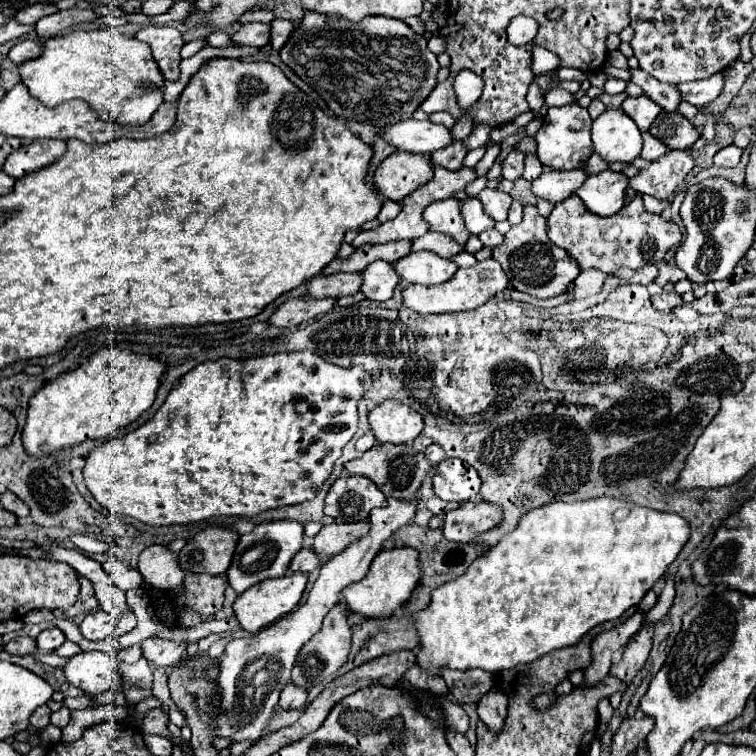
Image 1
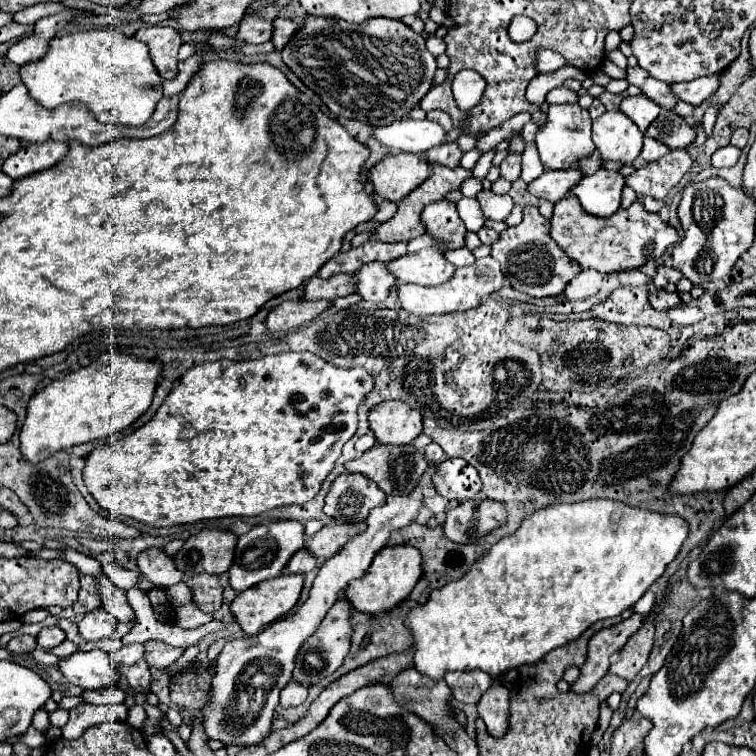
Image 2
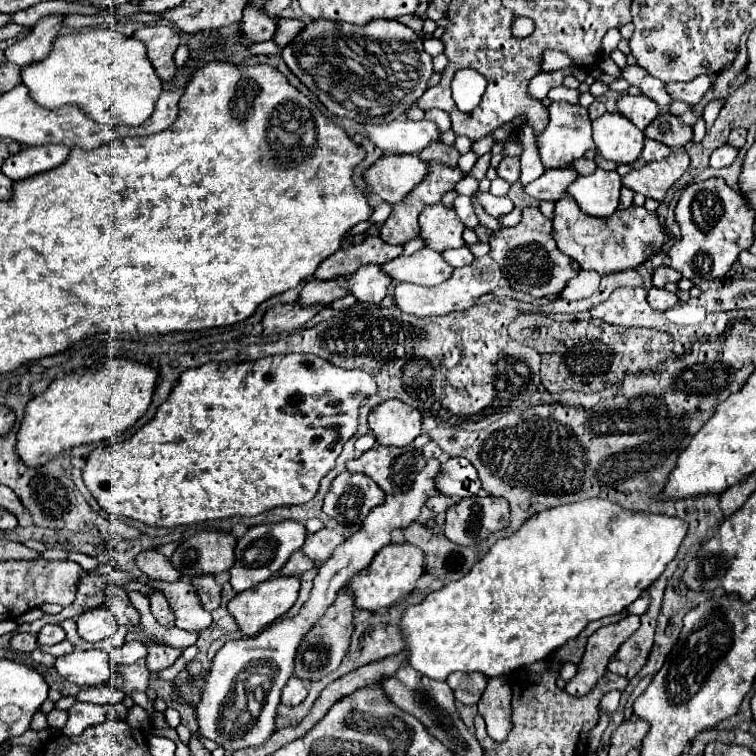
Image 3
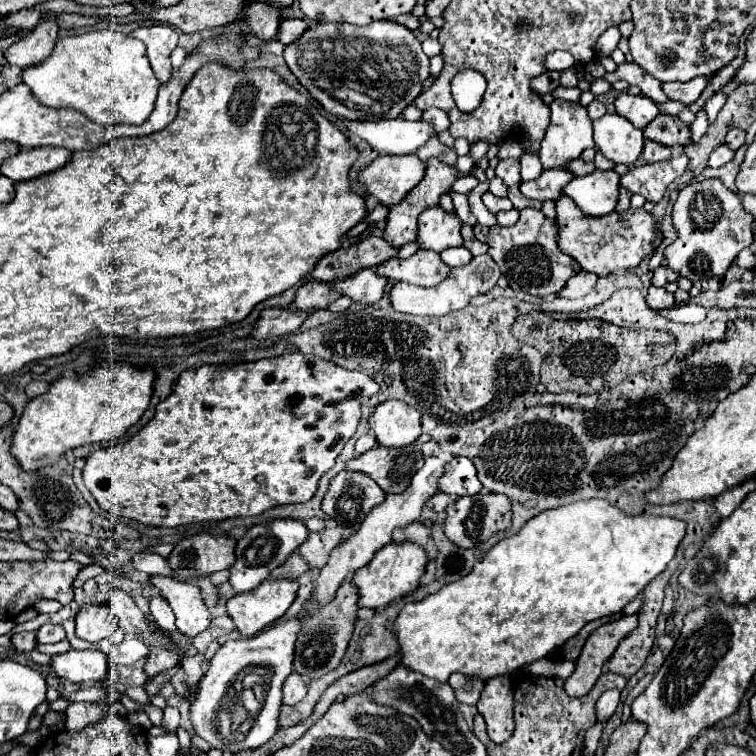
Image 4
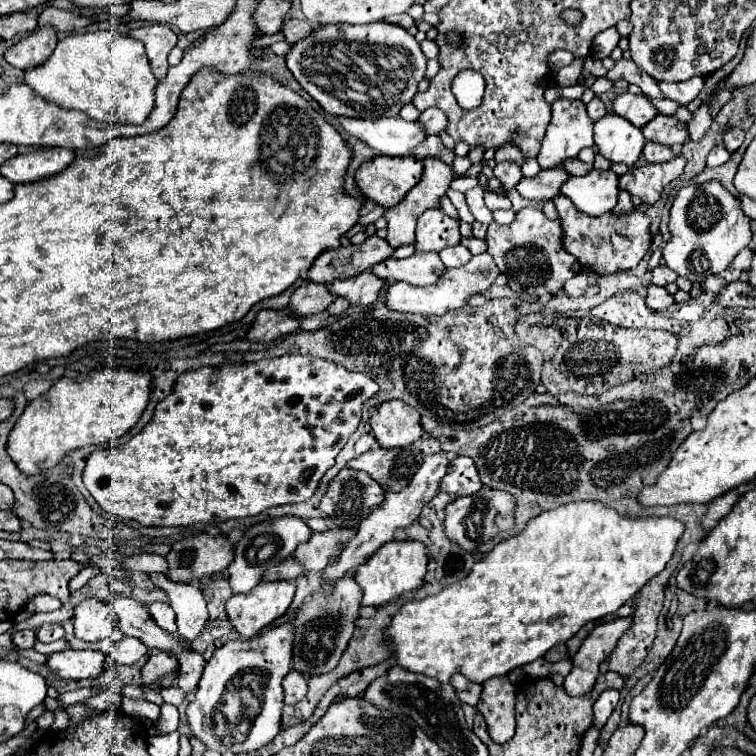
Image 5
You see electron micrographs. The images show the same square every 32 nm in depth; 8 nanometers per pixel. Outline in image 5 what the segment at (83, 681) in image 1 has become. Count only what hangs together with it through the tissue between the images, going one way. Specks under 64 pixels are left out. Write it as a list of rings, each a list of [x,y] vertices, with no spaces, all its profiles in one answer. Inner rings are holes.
[[[72,650],[54,652],[48,656],[46,666],[60,678],[88,680],[104,672],[104,654],[94,650]]]

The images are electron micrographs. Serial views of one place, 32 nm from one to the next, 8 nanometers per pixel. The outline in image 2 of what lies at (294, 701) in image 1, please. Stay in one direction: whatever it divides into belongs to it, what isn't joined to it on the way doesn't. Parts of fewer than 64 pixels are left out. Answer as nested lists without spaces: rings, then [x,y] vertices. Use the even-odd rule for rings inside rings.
[[[290,680],[290,682],[284,686],[284,690],[280,692],[280,704],[282,704],[284,708],[300,706],[300,704],[306,700],[306,696],[308,696],[308,690],[306,690],[302,684],[298,684],[298,680]]]

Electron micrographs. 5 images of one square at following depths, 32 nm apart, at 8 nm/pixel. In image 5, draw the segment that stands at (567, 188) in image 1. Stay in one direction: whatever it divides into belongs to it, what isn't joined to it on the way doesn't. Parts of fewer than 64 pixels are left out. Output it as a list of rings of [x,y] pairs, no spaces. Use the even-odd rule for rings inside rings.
[[[562,168],[540,170],[534,178],[522,178],[516,184],[516,190],[526,200],[552,200],[560,194],[560,186],[568,180],[568,174]]]

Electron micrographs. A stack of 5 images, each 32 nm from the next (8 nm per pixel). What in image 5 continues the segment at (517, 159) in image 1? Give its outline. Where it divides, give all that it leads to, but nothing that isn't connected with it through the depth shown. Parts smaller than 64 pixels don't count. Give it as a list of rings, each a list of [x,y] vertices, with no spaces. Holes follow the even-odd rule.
[[[500,162],[500,164],[496,164],[496,168],[494,168],[494,176],[502,182],[502,186],[504,186],[506,190],[512,190],[512,188],[520,182],[522,170],[520,170],[520,166],[514,164],[514,162]]]

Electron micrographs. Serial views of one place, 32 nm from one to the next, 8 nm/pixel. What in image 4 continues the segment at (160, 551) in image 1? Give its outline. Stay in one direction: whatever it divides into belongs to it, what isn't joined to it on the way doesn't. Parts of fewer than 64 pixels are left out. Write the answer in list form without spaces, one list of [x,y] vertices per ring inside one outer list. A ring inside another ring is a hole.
[[[138,552],[132,556],[132,568],[134,570],[142,570],[150,576],[154,574],[162,574],[162,576],[168,576],[172,578],[172,568],[168,568],[168,560],[160,554],[154,554],[154,552]]]

